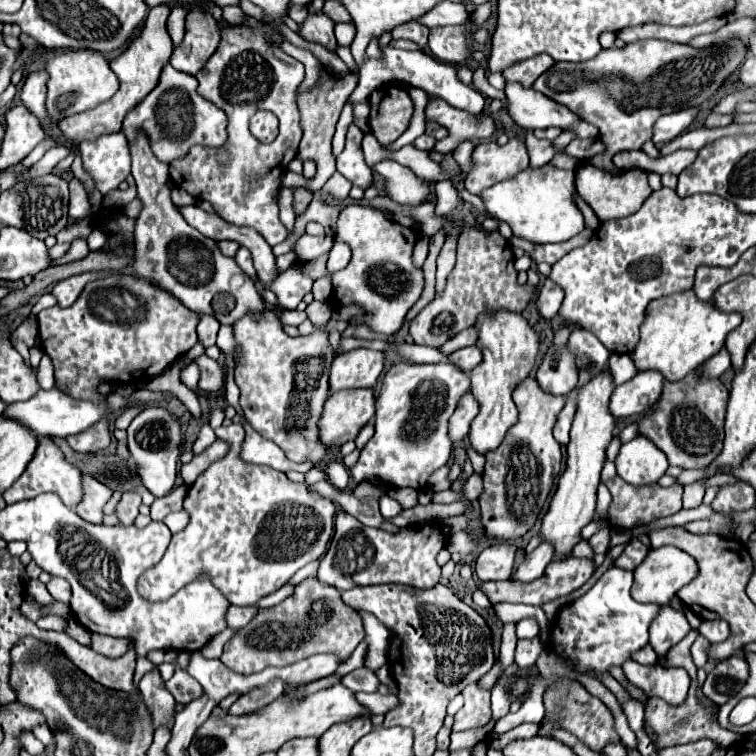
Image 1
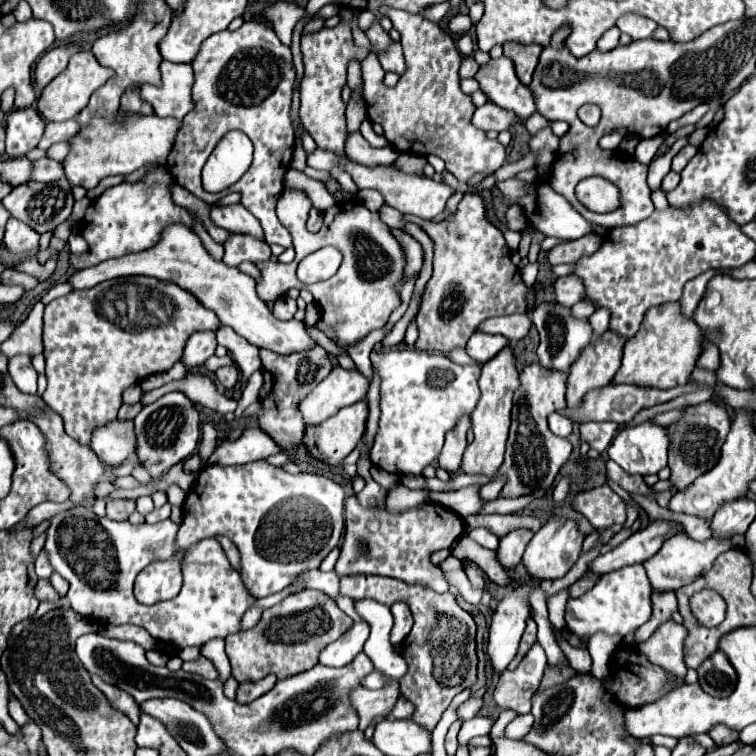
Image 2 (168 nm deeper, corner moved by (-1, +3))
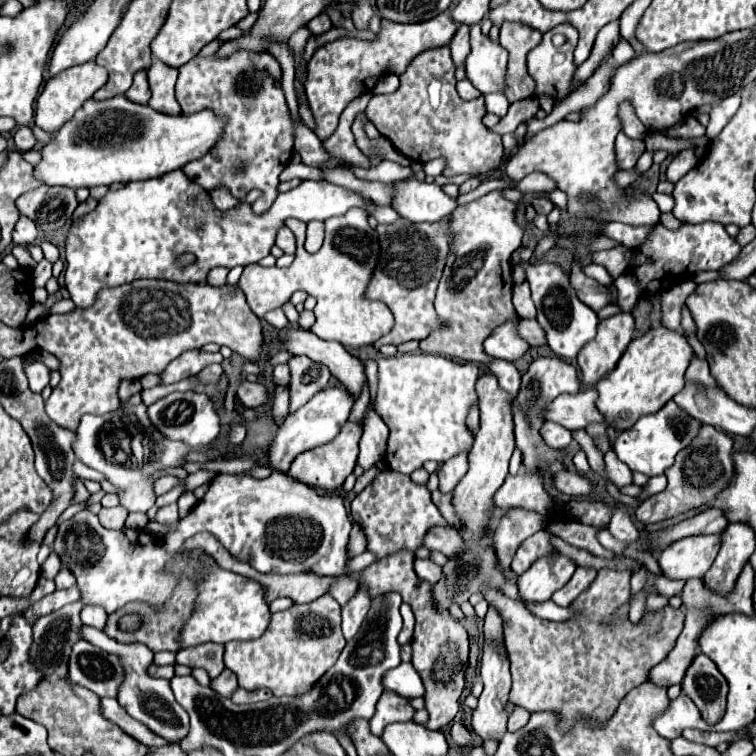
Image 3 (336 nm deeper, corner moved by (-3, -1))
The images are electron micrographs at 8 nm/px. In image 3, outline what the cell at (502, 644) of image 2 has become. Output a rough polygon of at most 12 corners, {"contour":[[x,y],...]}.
{"contour":[[485,641],[485,685],[471,727],[483,739],[507,731],[509,655]]}

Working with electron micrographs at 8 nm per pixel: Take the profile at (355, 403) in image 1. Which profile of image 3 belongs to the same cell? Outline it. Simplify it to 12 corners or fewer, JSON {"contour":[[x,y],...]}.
{"contour":[[359,423],[299,455],[287,475],[315,489],[341,487],[357,463]]}

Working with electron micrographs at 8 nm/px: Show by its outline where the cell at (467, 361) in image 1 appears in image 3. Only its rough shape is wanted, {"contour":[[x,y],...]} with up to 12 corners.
{"contour":[[517,321],[497,327],[483,343],[489,357],[517,361],[529,345]]}

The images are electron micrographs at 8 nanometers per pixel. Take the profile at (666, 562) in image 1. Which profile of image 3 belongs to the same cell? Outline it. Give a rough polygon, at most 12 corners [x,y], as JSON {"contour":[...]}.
{"contour":[[719,535],[685,537],[661,551],[669,579],[703,577]]}

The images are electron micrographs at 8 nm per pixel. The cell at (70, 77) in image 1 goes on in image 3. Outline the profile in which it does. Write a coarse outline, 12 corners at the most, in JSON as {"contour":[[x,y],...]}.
{"contour":[[95,61],[51,77],[35,125],[59,129],[107,83]]}

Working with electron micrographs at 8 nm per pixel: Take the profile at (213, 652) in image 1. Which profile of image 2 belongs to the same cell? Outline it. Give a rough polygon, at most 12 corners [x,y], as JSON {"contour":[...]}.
{"contour":[[251,607],[243,617],[243,629],[261,619],[261,607]]}

